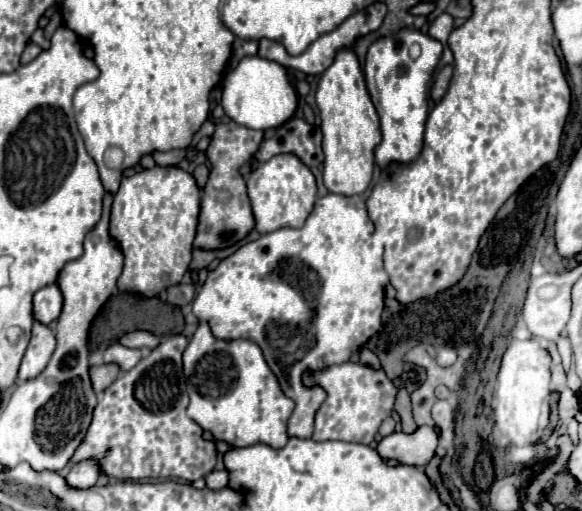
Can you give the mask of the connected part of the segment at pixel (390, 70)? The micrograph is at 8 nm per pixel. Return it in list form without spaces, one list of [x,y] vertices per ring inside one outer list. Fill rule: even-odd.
[[[402,29],[394,37],[378,39],[370,45],[366,53],[364,63],[364,79],[368,93],[372,97],[372,103],[380,117],[380,131],[382,131],[382,143],[376,147],[376,163],[382,167],[382,177],[388,177],[386,169],[392,165],[392,161],[412,163],[418,159],[422,145],[424,145],[424,125],[428,117],[428,103],[426,95],[430,91],[432,73],[438,65],[438,59],[442,55],[442,45],[422,35],[414,29]],[[396,41],[402,41],[402,49],[396,49]],[[418,49],[414,59],[410,57],[410,51]]]

